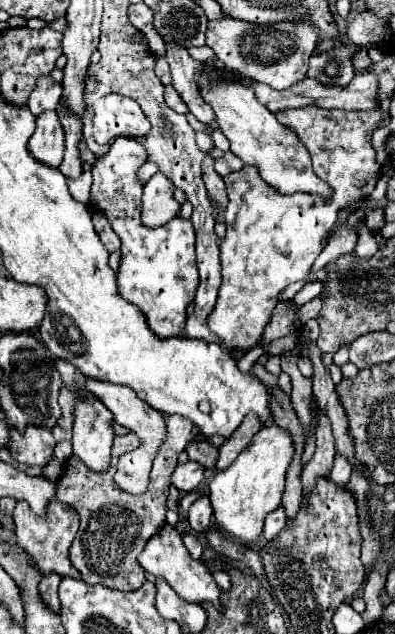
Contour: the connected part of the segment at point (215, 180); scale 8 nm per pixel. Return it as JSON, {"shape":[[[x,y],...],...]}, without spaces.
{"shape":[[[206,155],[206,159],[202,161],[202,177],[204,177],[204,185],[208,189],[208,195],[212,201],[216,201],[222,209],[228,201],[228,195],[226,195],[226,187],[224,187],[224,181],[222,177],[212,169],[214,165],[214,159],[210,155]]]}

